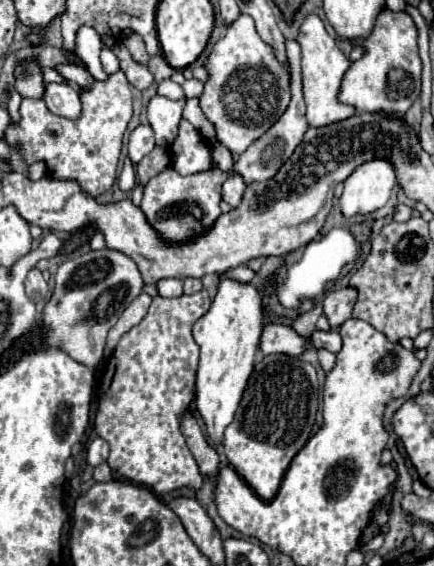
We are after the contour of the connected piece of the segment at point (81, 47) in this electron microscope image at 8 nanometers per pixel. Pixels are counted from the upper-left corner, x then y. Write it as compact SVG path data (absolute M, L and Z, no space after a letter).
M80 27L78 35L76 35L76 55L86 63L86 69L92 73L94 79L104 81L104 77L108 77L100 65L100 37L92 27Z

